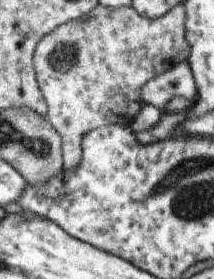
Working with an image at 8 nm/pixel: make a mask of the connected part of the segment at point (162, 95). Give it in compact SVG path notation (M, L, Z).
M180 62L168 71L149 79L140 89L142 102L164 109L171 97L185 97L192 105L197 99L197 85L189 63Z

